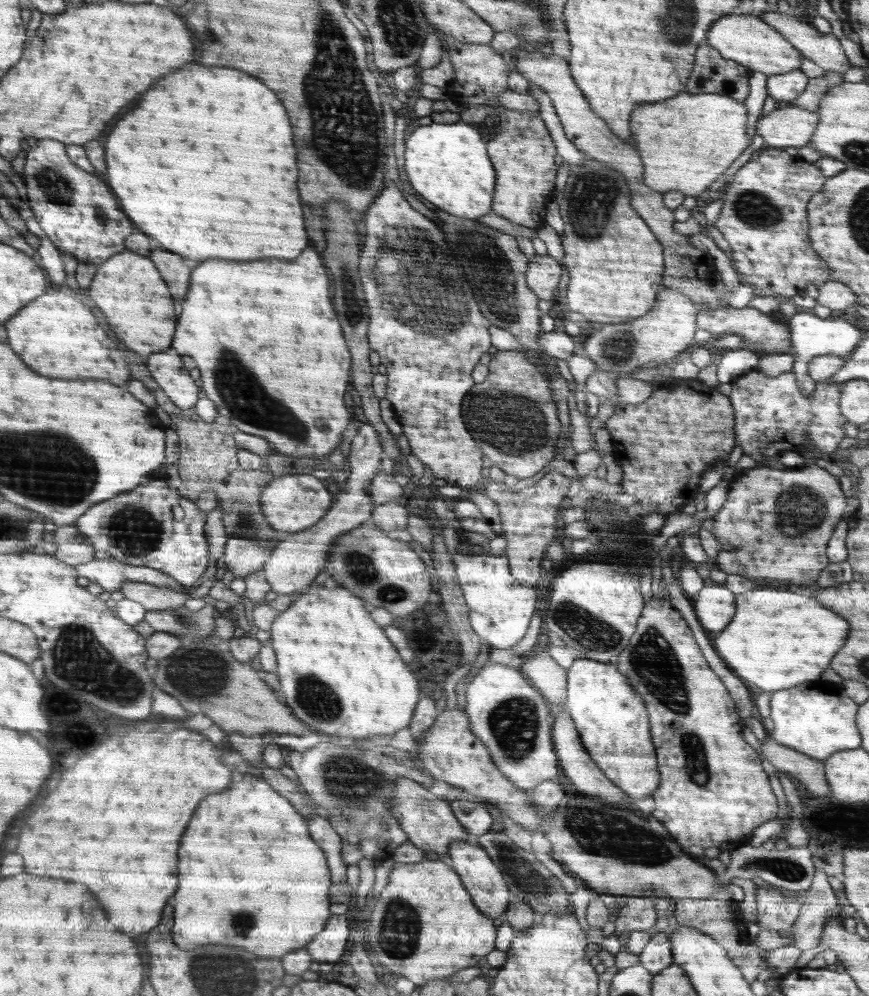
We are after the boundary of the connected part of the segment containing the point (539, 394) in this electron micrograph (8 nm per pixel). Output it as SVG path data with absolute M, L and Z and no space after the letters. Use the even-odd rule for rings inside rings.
M498 351L491 355L488 364L489 374L486 380L475 385L464 396L462 402L462 420L468 434L474 438L478 448L490 458L494 466L503 470L511 481L534 476L542 470L554 456L556 440L560 434L560 424L556 420L556 408L550 402L548 382L542 378L542 372L536 370L522 352Z

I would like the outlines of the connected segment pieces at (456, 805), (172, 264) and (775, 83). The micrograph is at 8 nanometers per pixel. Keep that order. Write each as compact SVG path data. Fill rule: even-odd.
M459 798L450 802L453 813L471 839L487 834L492 826L492 816L488 812L488 807L482 803Z
M164 248L154 250L150 258L158 262L158 268L162 270L166 282L170 282L170 288L174 290L174 298L184 300L190 288L190 280L192 280L192 268L186 264L186 260L180 254L168 252Z
M794 69L789 73L767 75L766 90L780 106L801 96L808 84L808 76L801 69Z

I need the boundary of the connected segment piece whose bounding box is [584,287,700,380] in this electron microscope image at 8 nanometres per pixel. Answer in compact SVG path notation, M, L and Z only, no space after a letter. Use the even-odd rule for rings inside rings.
M662 287L656 306L649 310L650 314L625 323L604 325L591 331L584 344L584 354L594 361L596 372L606 372L614 380L630 376L633 370L642 364L673 364L676 361L674 356L686 350L694 340L699 310L689 295L676 289Z

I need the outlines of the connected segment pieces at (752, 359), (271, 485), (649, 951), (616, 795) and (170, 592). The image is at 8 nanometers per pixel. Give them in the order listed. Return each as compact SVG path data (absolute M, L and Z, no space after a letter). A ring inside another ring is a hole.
M730 349L720 353L717 365L717 378L719 384L732 382L741 374L755 370L761 355L750 349Z
M285 474L273 477L262 488L262 512L270 522L274 530L281 535L286 533L298 533L311 528L322 520L322 517L332 508L332 495L322 485L322 480L306 474Z
M660 932L651 935L642 952L638 955L639 963L646 967L646 970L652 972L654 976L670 966L672 960L672 946L668 940L669 933Z
M565 704L562 706L554 706L554 715L557 721L554 722L554 742L558 746L558 759L561 760L561 766L565 778L568 778L568 782L572 782L580 792L584 794L592 794L592 796L600 796L608 802L622 802L624 796L620 792L620 788L616 788L608 778L604 778L602 770L598 770L598 766L592 762L592 758L588 756L588 752L584 750L582 742L580 742L580 736L574 728L574 722L570 718L570 714L566 712L567 708Z
M126 582L122 586L123 594L135 601L141 602L150 610L172 610L182 608L188 602L189 592L178 592L174 588L163 588L146 582Z

